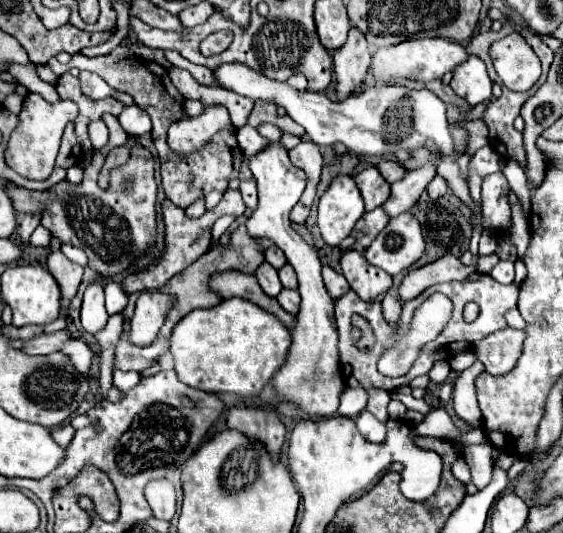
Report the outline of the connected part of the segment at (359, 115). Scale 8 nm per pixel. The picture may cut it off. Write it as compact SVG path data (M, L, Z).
M224 63L216 71L218 83L248 99L264 99L282 105L286 113L300 123L310 141L316 145L346 145L348 153L360 157L394 157L398 149L414 151L422 149L426 141L434 141L442 155L454 157L462 177L468 181L468 163L470 159L464 153L456 153L450 123L446 121L446 105L428 89L406 89L404 85L378 85L366 87L364 91L352 93L346 101L330 101L324 93L306 91L300 93L286 83L268 79L266 75L252 71L240 63Z

